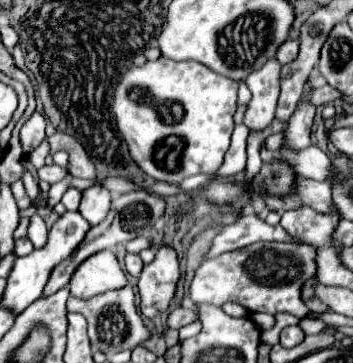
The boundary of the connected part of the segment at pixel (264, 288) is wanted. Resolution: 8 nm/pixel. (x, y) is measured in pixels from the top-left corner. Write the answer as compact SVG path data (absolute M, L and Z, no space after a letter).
M256 242L242 250L226 252L214 260L204 260L196 270L190 284L190 298L200 304L222 306L236 302L248 312L288 312L298 318L308 314L306 304L300 298L300 290L306 280L316 276L316 248L300 242Z

